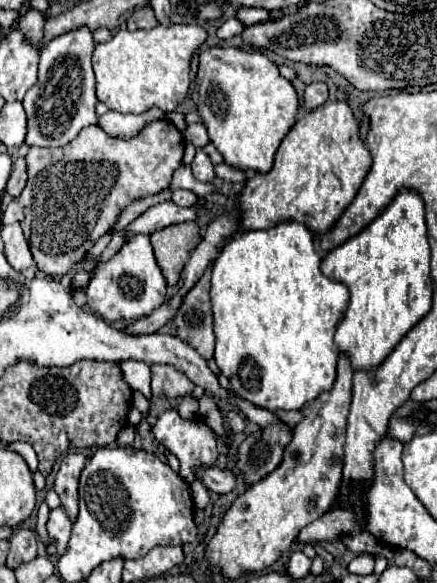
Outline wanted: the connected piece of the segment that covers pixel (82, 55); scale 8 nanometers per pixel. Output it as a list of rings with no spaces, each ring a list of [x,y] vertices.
[[[85,27],[63,33],[41,49],[39,81],[27,91],[23,99],[27,113],[27,145],[61,147],[75,139],[81,129],[97,123],[95,77],[91,69],[93,49],[93,33]]]

